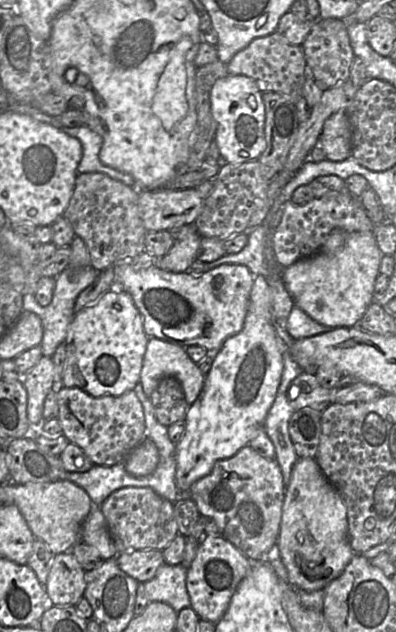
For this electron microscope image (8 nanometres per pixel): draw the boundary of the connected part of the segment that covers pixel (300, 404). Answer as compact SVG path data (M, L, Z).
M303 372L290 384L288 401L295 411L310 408L322 412L331 404L331 389L323 387L315 375Z

